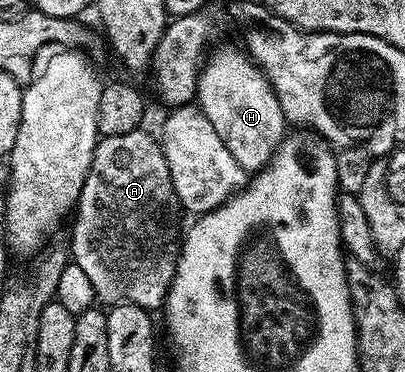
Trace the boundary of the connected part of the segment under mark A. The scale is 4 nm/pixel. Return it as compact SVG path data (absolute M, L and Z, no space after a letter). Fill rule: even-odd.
M144 130L99 138L84 189L78 198L78 216L70 231L68 255L72 262L84 269L84 277L88 277L99 304L140 305L145 311L154 313L157 307L159 310L165 304L174 272L178 269L180 227L178 231L173 215L174 210L179 210L180 204L168 173L161 142Z

